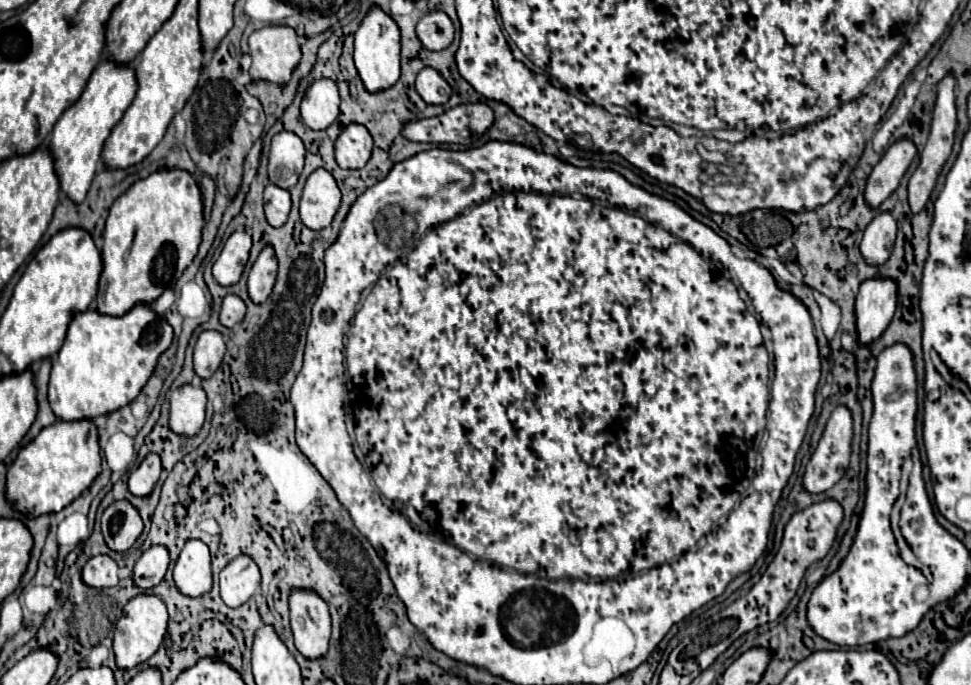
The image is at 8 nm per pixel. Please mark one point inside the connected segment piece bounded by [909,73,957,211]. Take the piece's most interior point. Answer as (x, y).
(938, 148)

